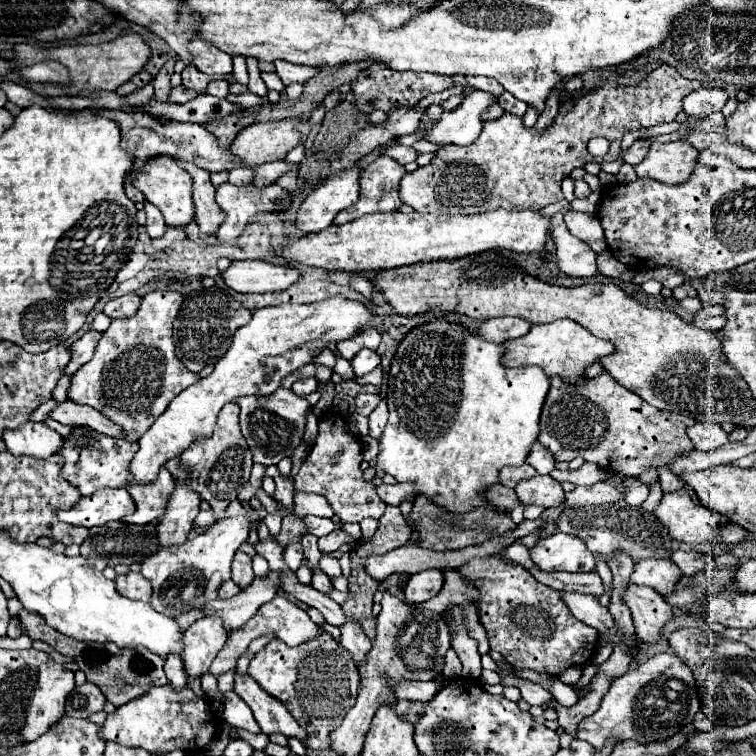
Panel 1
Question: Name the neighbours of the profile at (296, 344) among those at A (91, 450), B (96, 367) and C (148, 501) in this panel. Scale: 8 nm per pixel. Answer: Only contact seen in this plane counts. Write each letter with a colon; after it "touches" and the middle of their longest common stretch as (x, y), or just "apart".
A: touches (130, 462)
B: touches (166, 408)
C: touches (150, 481)

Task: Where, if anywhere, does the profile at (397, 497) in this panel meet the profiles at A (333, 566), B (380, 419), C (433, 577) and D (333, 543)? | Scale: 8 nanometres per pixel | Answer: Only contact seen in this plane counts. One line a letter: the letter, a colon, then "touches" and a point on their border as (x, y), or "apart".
A: apart
B: apart
C: apart
D: apart

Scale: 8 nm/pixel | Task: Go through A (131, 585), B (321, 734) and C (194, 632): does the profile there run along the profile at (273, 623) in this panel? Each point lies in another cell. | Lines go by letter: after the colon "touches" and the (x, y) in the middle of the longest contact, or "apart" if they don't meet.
A: apart
B: touches (300, 644)
C: touches (219, 651)

